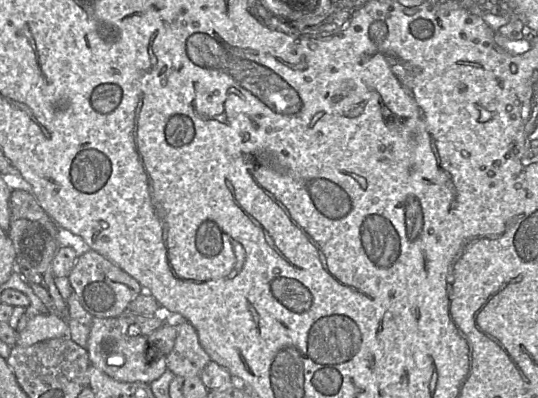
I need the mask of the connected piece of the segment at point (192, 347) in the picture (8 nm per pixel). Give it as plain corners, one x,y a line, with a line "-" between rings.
178,321
177,337
172,351
166,356
166,365
175,376
199,376
211,361
200,344
198,333
187,321

